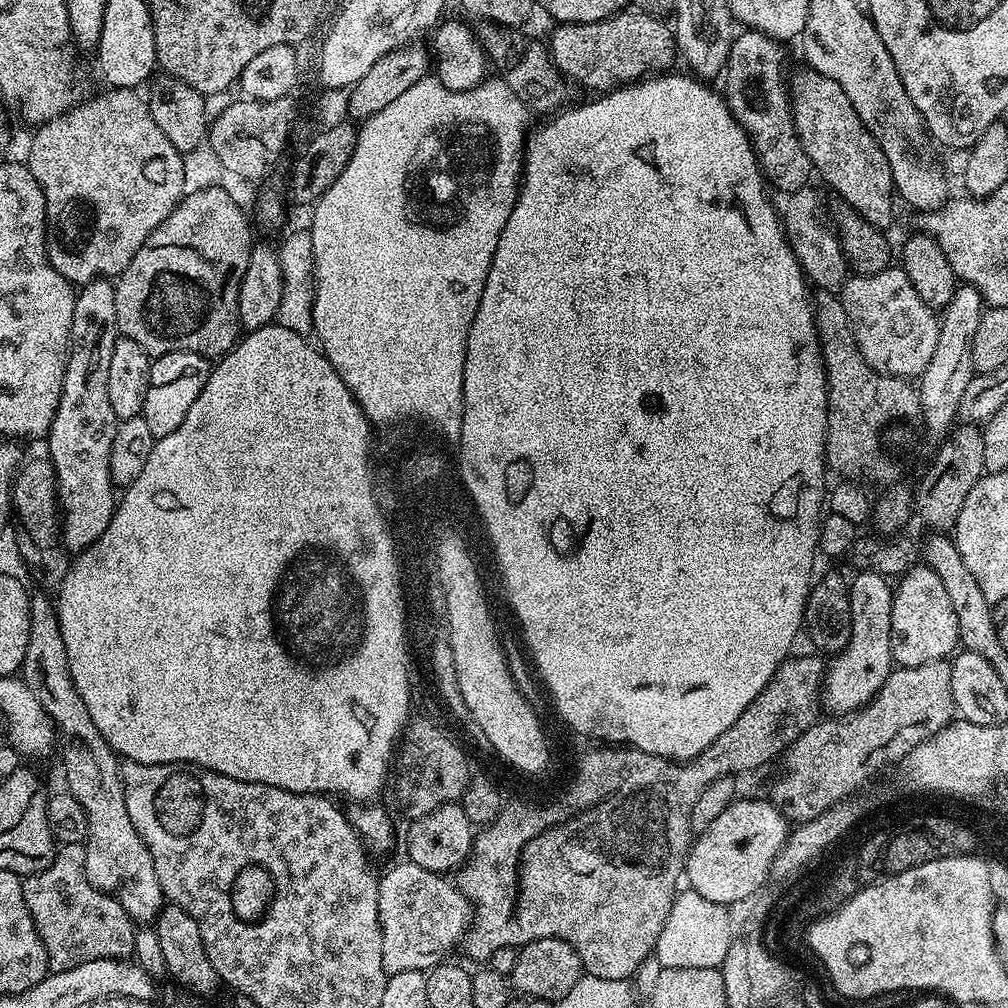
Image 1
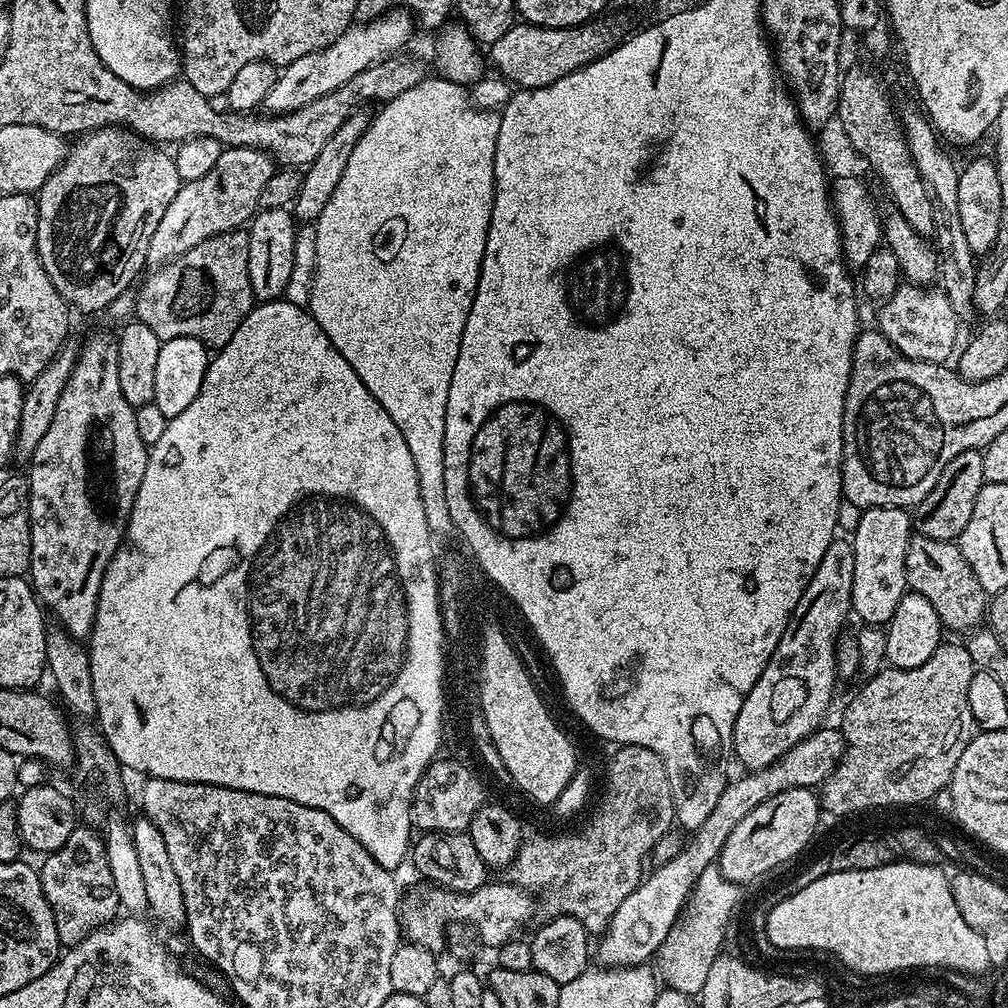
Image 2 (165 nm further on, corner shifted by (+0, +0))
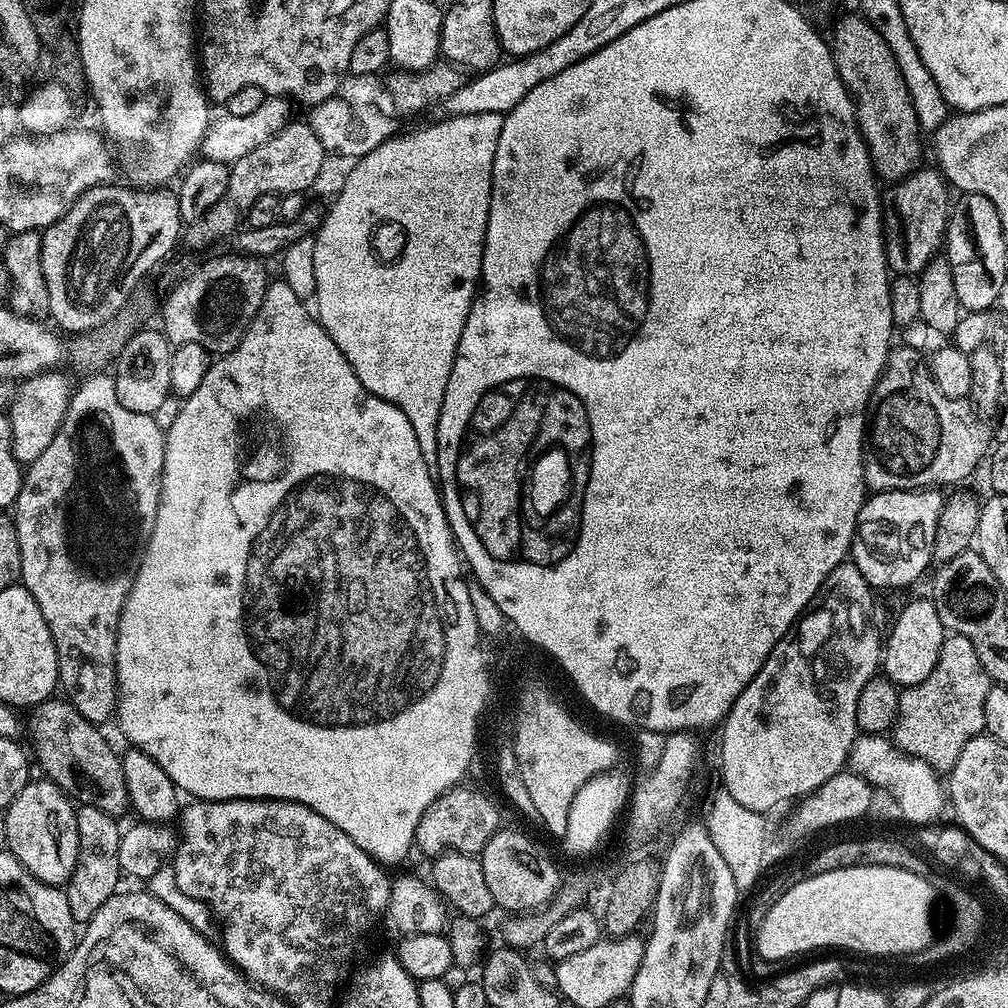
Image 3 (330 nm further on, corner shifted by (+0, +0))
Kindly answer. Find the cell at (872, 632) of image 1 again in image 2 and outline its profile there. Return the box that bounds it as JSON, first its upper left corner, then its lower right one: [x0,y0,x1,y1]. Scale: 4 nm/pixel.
[850,508,914,626]

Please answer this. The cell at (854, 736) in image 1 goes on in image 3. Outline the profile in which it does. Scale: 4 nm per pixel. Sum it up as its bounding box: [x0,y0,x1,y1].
[891,635,992,774]

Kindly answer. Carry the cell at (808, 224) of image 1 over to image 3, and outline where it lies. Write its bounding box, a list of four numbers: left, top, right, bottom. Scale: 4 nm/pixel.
[883,167,950,274]

